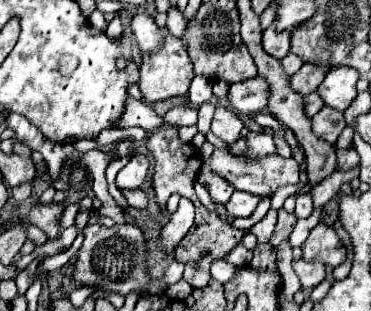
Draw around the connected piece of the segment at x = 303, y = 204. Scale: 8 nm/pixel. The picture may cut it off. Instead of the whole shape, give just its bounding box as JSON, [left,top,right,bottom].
[296,194,312,218]

